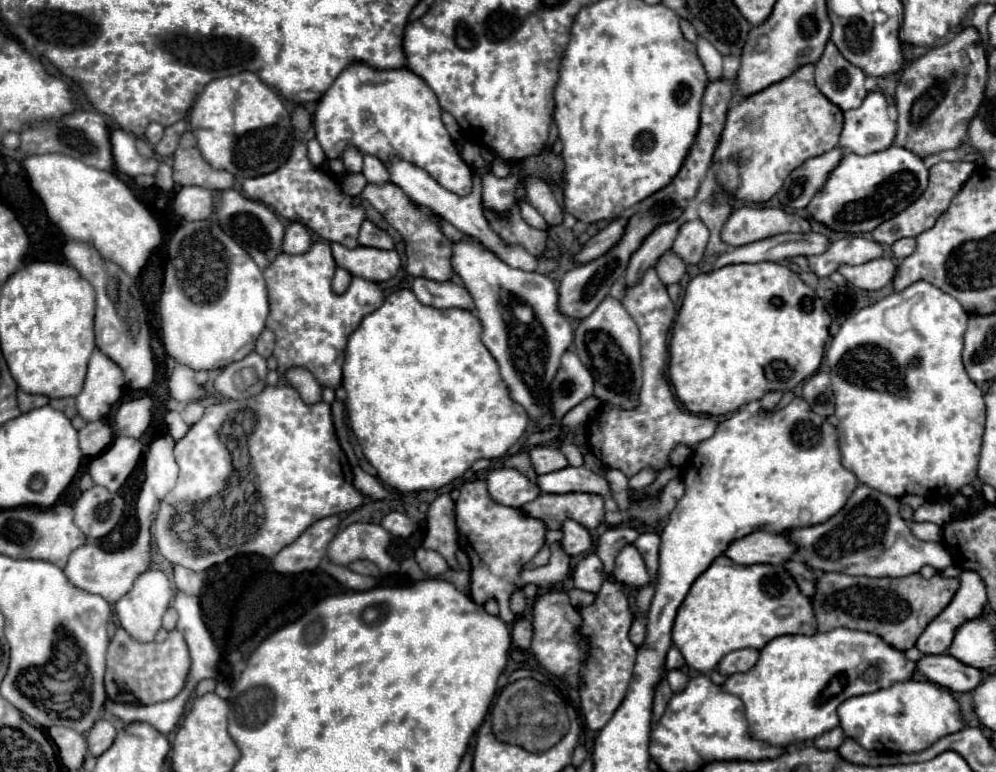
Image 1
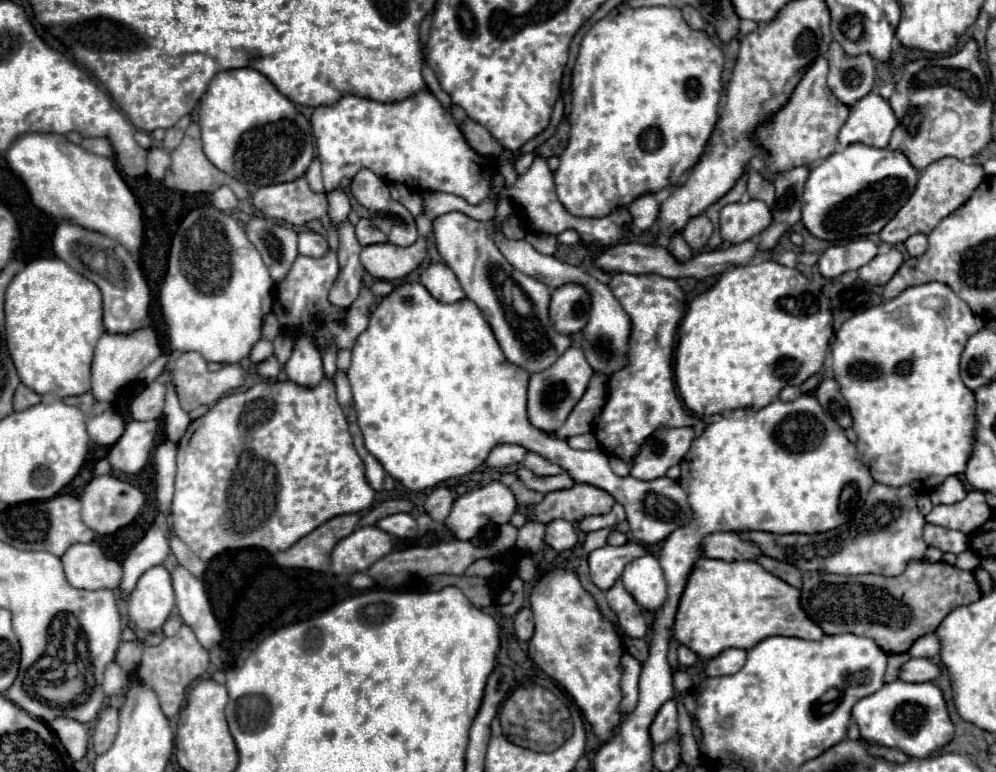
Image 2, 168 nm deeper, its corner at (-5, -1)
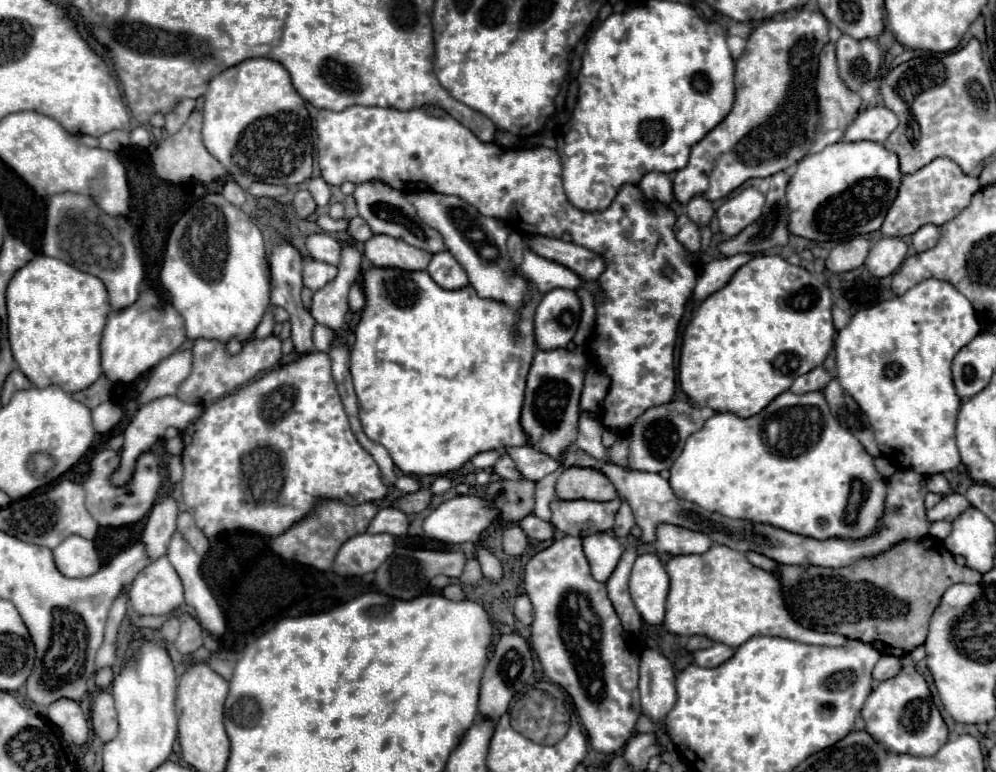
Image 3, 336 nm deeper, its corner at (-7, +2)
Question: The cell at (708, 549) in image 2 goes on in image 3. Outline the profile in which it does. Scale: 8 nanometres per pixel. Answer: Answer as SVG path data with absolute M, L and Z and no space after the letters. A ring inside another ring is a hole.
M663 524L657 528L655 546L659 552L669 552L671 556L705 554L713 546L713 540L711 540L711 536L707 536L703 532Z

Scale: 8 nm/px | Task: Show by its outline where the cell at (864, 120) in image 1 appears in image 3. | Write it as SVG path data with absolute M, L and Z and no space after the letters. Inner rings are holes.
M869 106L861 110L855 120L847 126L843 140L857 142L857 140L873 140L883 144L887 136L897 128L899 120L887 106Z

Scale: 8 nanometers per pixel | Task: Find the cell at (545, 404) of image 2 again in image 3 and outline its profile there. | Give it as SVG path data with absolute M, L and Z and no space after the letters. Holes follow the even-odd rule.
M577 346L575 350L567 350L567 348L539 350L533 358L527 378L521 424L529 436L531 446L539 448L551 458L557 458L567 446L575 442L577 420L579 420L579 396L583 390L587 366L589 360L581 346Z

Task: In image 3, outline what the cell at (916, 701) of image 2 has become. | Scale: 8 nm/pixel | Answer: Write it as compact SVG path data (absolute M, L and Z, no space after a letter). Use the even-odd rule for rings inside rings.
M903 656L903 660L907 660L907 668L903 668L899 676L881 682L867 698L861 710L865 730L889 752L933 756L947 742L949 730L941 718L939 708L933 702L927 680L915 670L911 656Z

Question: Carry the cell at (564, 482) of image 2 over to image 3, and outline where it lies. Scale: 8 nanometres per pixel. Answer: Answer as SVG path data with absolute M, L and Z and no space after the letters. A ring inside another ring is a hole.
M503 454L503 456L497 460L493 472L497 472L497 474L499 474L501 478L505 478L505 480L523 480L523 476L519 474L519 470L515 468L515 462L513 462L507 454Z

